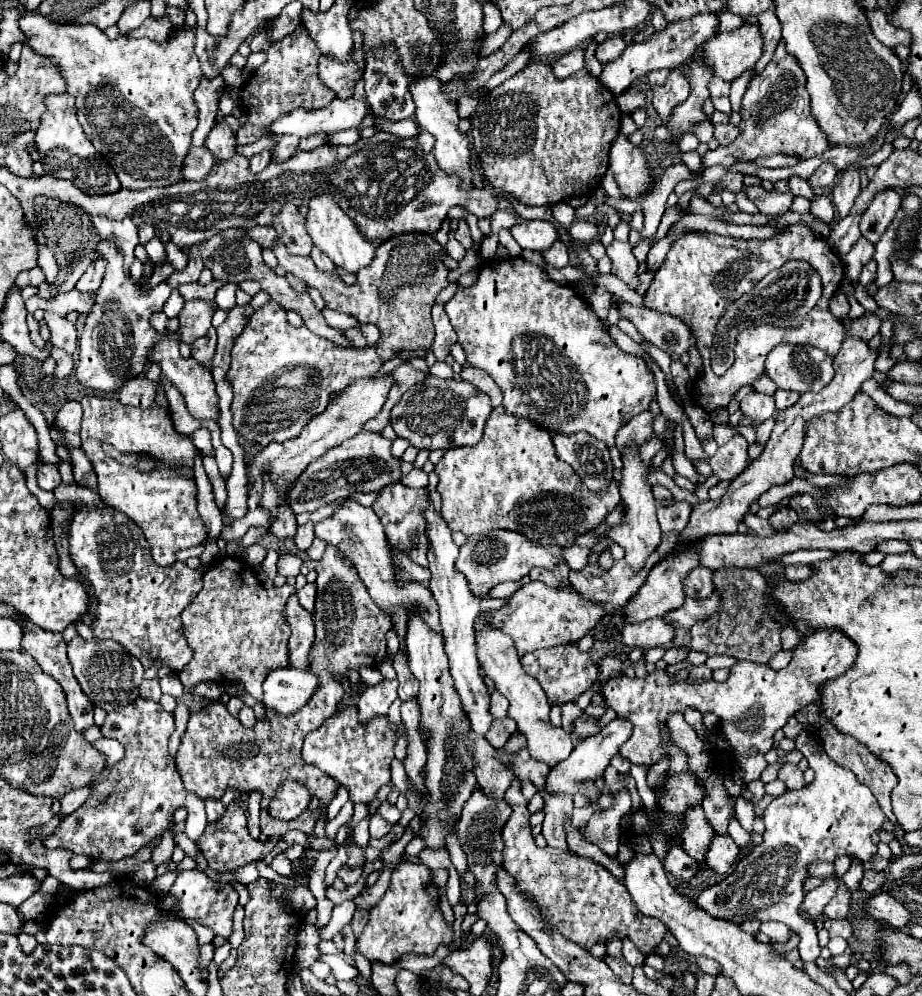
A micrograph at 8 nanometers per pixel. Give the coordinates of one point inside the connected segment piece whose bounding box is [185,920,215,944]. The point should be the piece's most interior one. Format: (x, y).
(205, 934)

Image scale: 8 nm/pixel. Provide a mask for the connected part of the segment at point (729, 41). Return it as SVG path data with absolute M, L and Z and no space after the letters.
M744 22L732 32L718 32L702 44L698 56L714 76L732 82L754 68L762 56L762 36L758 28L760 26Z

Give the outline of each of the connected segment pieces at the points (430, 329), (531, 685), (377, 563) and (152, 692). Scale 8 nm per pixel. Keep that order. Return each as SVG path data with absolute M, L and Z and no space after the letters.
M254 226L252 230L248 230L250 238L254 238L262 248L268 246L274 250L276 258L278 258L278 264L298 276L300 280L306 282L308 288L316 288L322 298L326 300L326 306L330 310L336 310L336 312L346 312L354 318L358 318L360 324L376 324L380 330L382 330L382 338L378 342L378 356L382 360L390 360L390 356L394 356L394 352L398 350L424 350L424 352L430 352L432 350L432 344L434 344L434 324L432 324L432 316L430 316L430 310L432 310L432 304L434 304L434 298L438 296L440 290L444 290L448 286L448 268L444 266L442 258L446 256L444 248L436 242L436 238L430 238L430 236L424 236L424 234L402 234L402 236L396 236L392 238L390 242L384 242L378 250L376 250L376 256L372 260L370 266L358 270L358 278L352 286L346 286L338 274L326 274L326 272L320 272L314 262L310 258L304 258L304 256L292 256L288 254L286 246L282 246L278 234L274 234L274 228L272 226Z
M484 612L478 614L476 620L476 654L478 654L478 662L484 670L484 674L488 678L494 680L496 690L508 698L510 708L508 708L508 716L516 720L518 730L524 732L526 740L528 740L528 750L532 754L534 760L546 762L548 766L556 766L560 760L566 760L574 748L572 738L562 730L550 724L550 704L546 700L546 694L542 690L542 686L538 684L536 678L528 676L522 670L522 664L518 660L516 648L512 646L512 642L508 642L508 636L502 634L500 630L496 630L494 626L490 626L490 620L484 616Z
M346 500L330 518L316 524L316 536L320 540L336 546L342 554L346 554L354 562L372 600L378 606L382 606L382 610L390 612L390 606L394 606L394 604L402 604L402 606L406 606L406 610L410 610L412 604L416 604L422 618L426 618L426 624L432 626L432 630L442 632L440 622L438 622L438 604L434 602L430 590L426 586L422 586L420 582L406 582L406 584L398 586L394 562L392 562L392 550L390 550L390 544L386 540L386 534L382 530L382 524L378 522L378 516L374 510L358 504L356 500Z
M144 680L144 682L140 684L140 698L158 702L160 696L162 696L162 692L160 692L160 684L158 684L156 680Z

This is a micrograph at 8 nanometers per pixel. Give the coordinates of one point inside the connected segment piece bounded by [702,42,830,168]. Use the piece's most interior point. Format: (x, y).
(776, 119)

